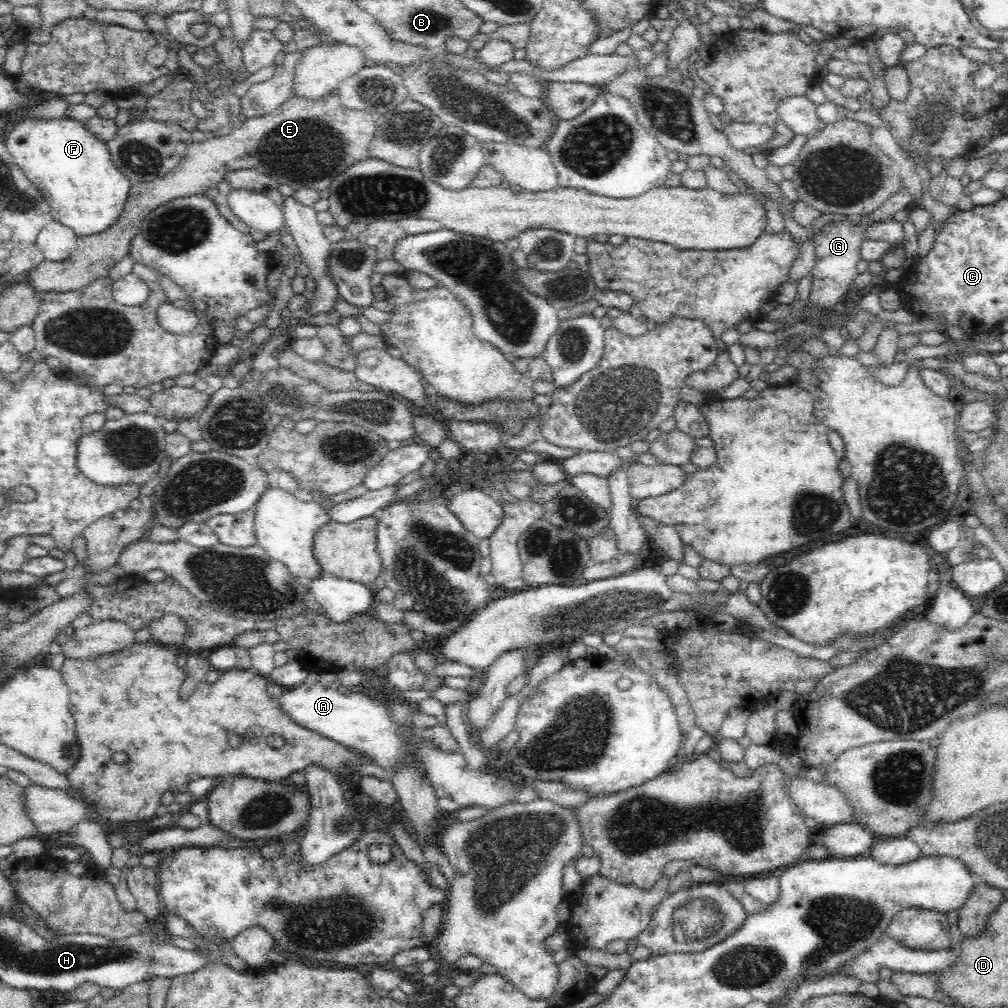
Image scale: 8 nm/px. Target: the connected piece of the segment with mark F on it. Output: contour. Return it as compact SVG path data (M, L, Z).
M20 116L6 122L6 130L2 140L8 147L13 161L42 193L45 201L51 206L54 220L74 230L79 237L102 232L116 222L116 218L124 210L131 180L113 163L106 141L90 132L85 122L67 116L49 119Z

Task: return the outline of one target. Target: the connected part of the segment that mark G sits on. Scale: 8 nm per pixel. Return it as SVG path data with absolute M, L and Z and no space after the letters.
M901 182L898 192L886 198L882 206L872 210L870 214L860 214L856 220L848 216L845 220L832 220L827 222L815 238L816 264L814 265L811 276L812 286L809 295L809 305L817 307L819 310L827 308L833 309L843 305L842 297L849 292L858 274L856 263L861 259L860 245L868 238L865 238L865 230L878 221L894 219L894 214L898 210L910 209L913 207L912 195L909 188Z

